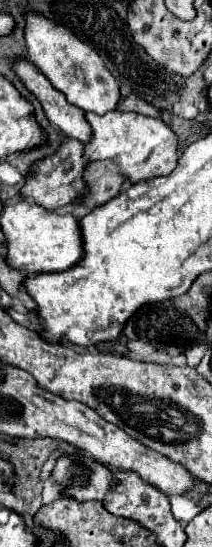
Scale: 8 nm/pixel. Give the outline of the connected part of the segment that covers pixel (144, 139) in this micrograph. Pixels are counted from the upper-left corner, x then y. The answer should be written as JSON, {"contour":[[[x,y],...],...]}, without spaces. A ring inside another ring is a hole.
{"contour":[[[110,111],[106,115],[84,113],[84,117],[92,127],[92,137],[88,143],[84,143],[84,155],[90,161],[110,159],[120,167],[120,173],[130,183],[150,181],[154,177],[168,175],[176,167],[178,139],[176,133],[162,119],[124,111]]]}

